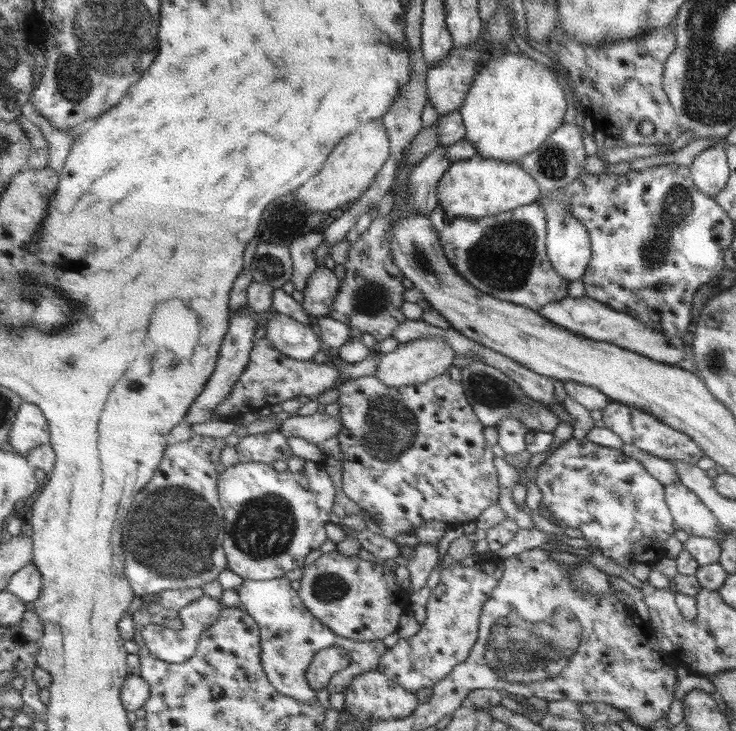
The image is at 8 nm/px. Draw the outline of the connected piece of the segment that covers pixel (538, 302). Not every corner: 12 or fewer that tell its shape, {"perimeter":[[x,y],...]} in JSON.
{"perimeter":[[536,202],[485,218],[430,214],[480,291],[540,312],[568,296]]}

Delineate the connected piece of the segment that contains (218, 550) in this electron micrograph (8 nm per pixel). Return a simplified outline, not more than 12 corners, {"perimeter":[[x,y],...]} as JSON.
{"perimeter":[[171,441],[122,544],[138,598],[228,570],[221,452]]}

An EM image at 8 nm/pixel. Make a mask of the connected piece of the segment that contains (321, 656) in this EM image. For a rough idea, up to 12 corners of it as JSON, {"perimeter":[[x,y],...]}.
{"perimeter":[[343,647],[320,650],[307,668],[309,685],[328,688],[352,664]]}

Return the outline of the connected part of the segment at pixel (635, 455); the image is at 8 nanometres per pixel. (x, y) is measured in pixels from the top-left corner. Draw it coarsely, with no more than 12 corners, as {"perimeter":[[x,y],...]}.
{"perimeter":[[633,444],[619,449],[663,486],[679,481],[675,468]]}

